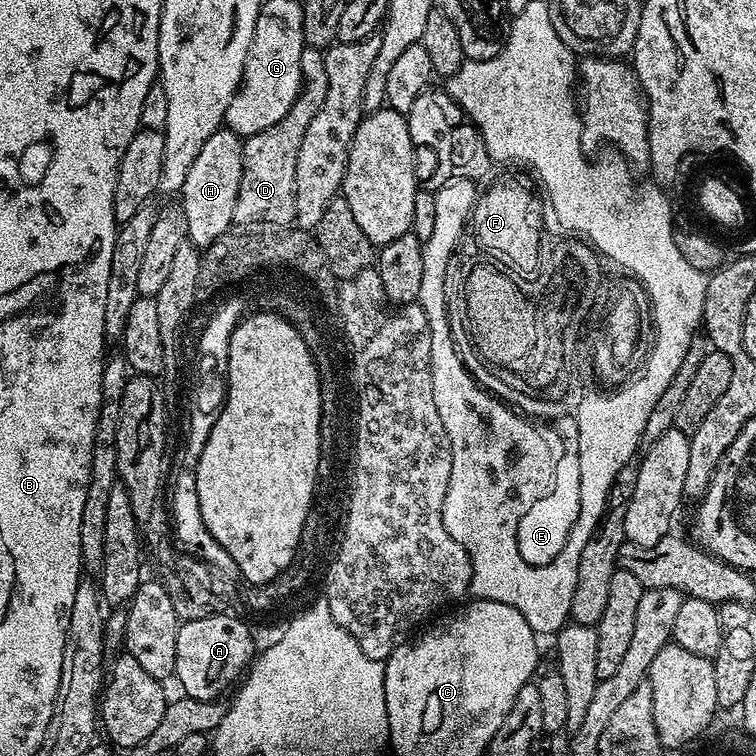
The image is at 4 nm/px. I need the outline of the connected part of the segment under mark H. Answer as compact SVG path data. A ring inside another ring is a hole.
M221 126L214 134L210 134L210 138L206 138L198 158L194 158L194 166L190 166L190 174L186 174L182 207L186 218L186 240L196 249L211 248L233 227L234 206L238 198L238 186L242 182L243 157L244 140L227 126Z

